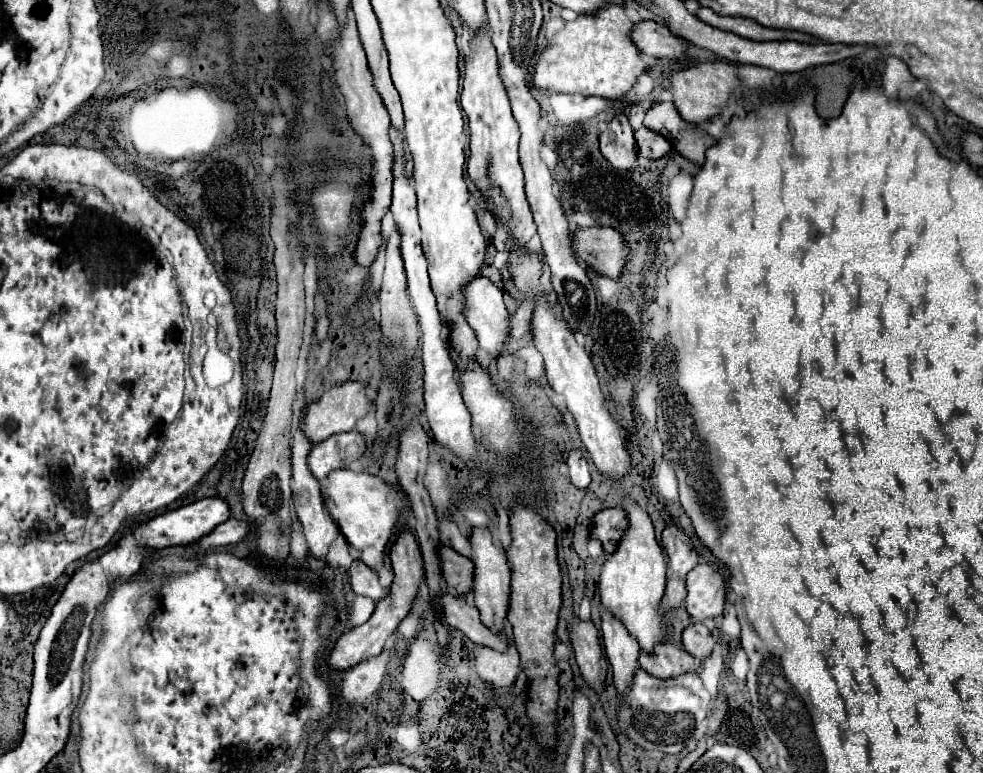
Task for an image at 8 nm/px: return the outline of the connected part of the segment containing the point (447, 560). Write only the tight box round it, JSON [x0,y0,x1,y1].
[439,545,475,597]

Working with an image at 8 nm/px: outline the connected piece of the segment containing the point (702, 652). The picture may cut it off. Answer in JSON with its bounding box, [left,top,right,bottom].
[683,623,715,659]

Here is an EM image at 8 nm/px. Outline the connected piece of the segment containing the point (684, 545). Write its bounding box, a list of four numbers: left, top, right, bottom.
[661,525,699,613]

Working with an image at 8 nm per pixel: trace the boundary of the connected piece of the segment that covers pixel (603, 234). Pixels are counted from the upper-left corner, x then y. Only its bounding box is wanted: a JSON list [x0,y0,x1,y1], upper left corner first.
[575,227,629,279]

